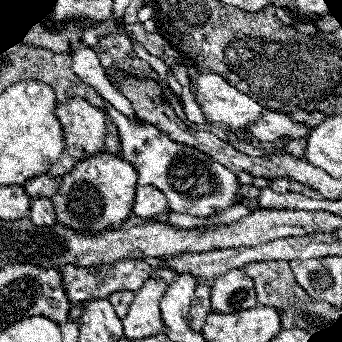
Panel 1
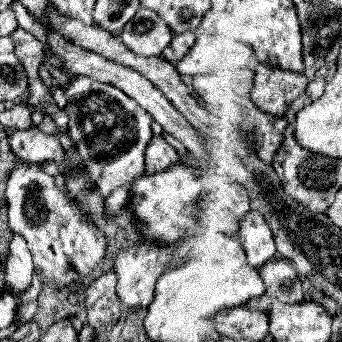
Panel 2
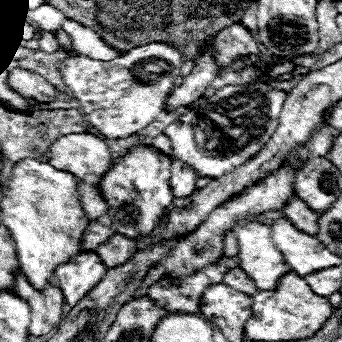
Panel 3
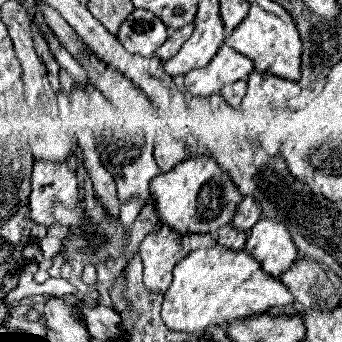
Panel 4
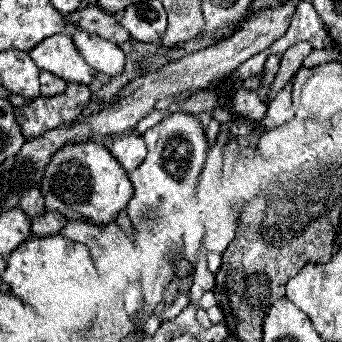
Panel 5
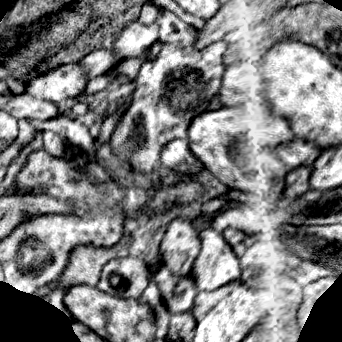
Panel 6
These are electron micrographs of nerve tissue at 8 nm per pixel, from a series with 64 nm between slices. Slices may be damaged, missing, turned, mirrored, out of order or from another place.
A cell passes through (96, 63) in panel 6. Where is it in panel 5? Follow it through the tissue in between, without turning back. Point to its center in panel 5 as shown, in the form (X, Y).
(220, 226)

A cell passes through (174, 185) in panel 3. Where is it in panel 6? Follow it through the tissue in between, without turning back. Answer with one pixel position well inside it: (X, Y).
(178, 157)

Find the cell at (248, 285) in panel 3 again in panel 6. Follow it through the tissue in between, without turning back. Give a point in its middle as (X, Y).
(241, 241)

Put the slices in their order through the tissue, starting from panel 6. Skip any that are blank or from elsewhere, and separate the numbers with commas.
6, 5, 1, 4, 2, 3

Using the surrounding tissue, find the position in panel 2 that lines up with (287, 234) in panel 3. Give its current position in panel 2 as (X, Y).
(196, 62)

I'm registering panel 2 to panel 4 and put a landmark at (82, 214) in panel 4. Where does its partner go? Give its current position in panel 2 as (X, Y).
(60, 220)

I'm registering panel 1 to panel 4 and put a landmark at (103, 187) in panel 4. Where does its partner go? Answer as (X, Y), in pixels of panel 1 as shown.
(174, 130)

